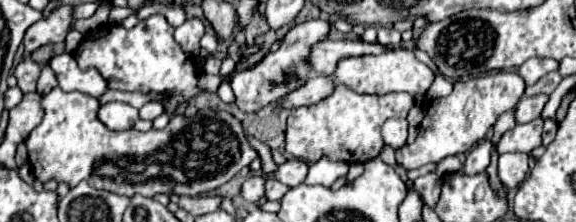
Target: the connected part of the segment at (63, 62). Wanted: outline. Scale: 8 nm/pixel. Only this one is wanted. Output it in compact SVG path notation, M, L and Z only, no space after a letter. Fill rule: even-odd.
M61 54L55 56L49 66L53 68L53 72L57 74L59 86L65 92L83 92L95 98L101 98L109 88L107 88L107 80L103 80L103 76L99 76L97 70L79 70L75 58L71 54Z

